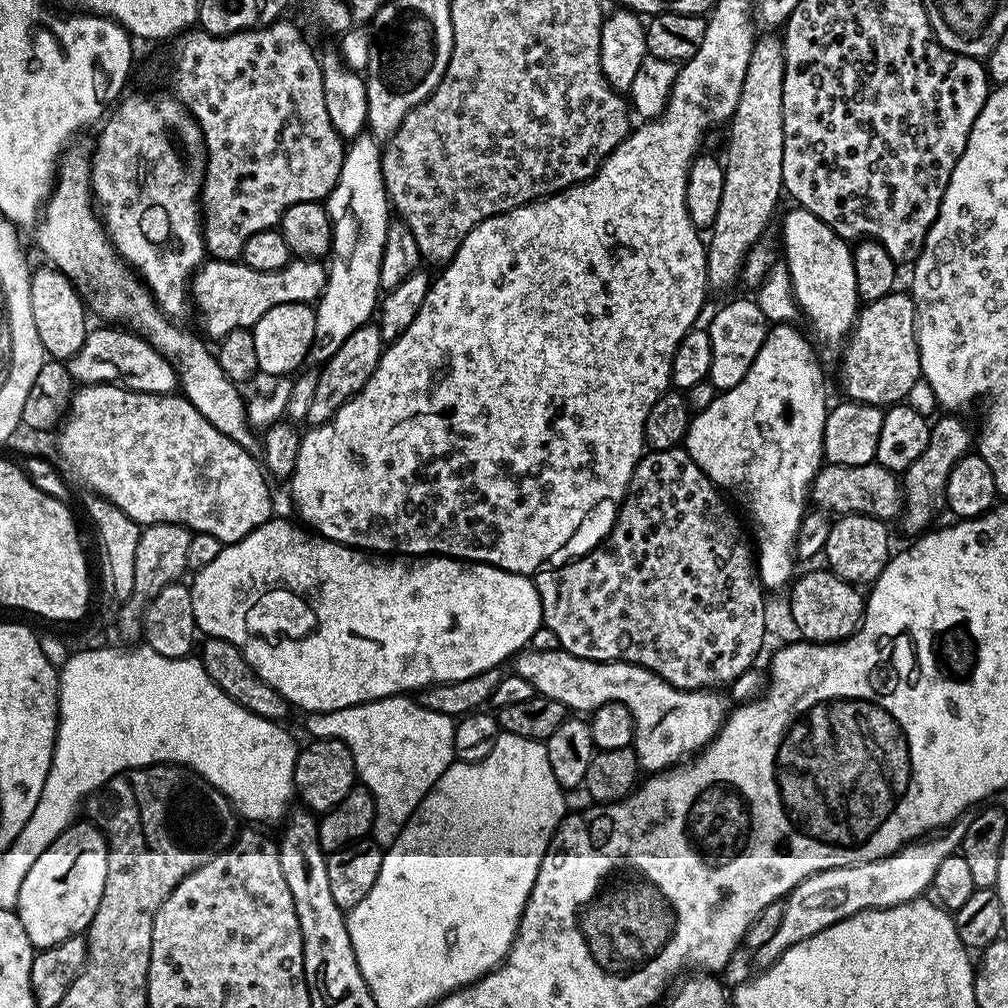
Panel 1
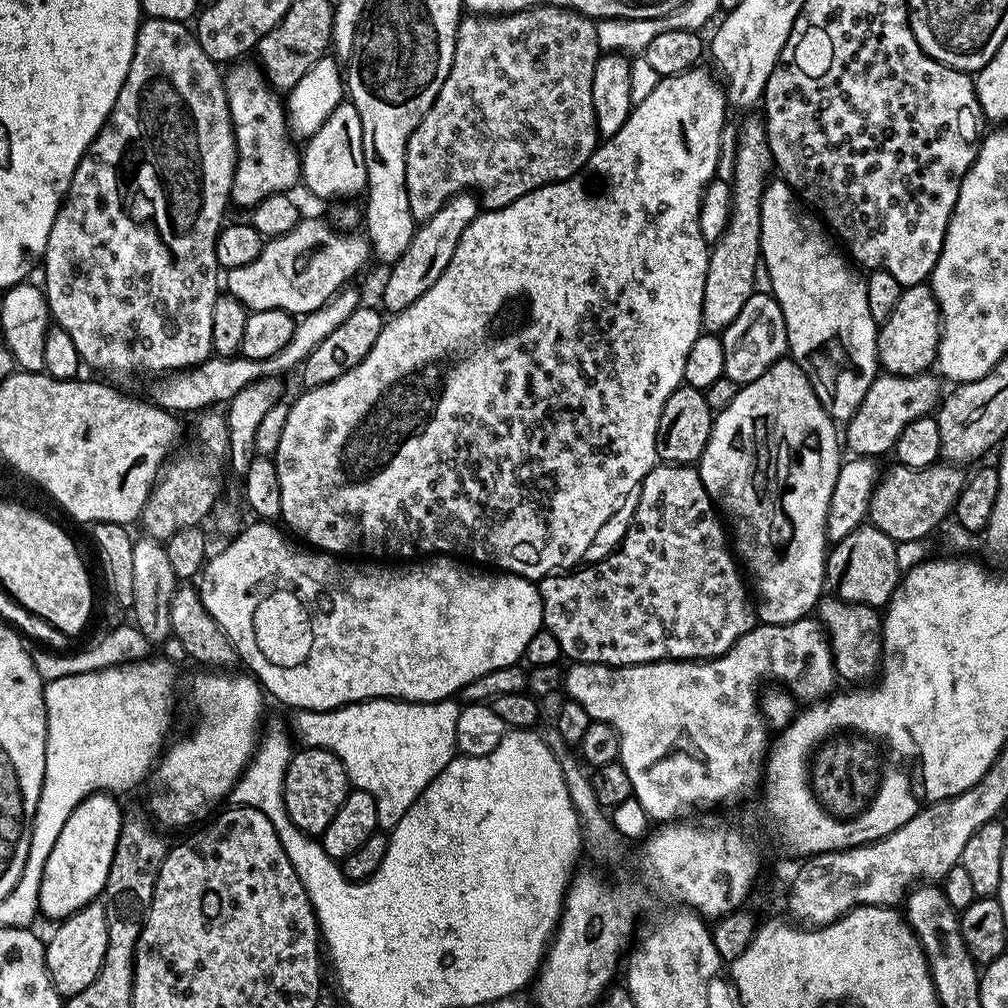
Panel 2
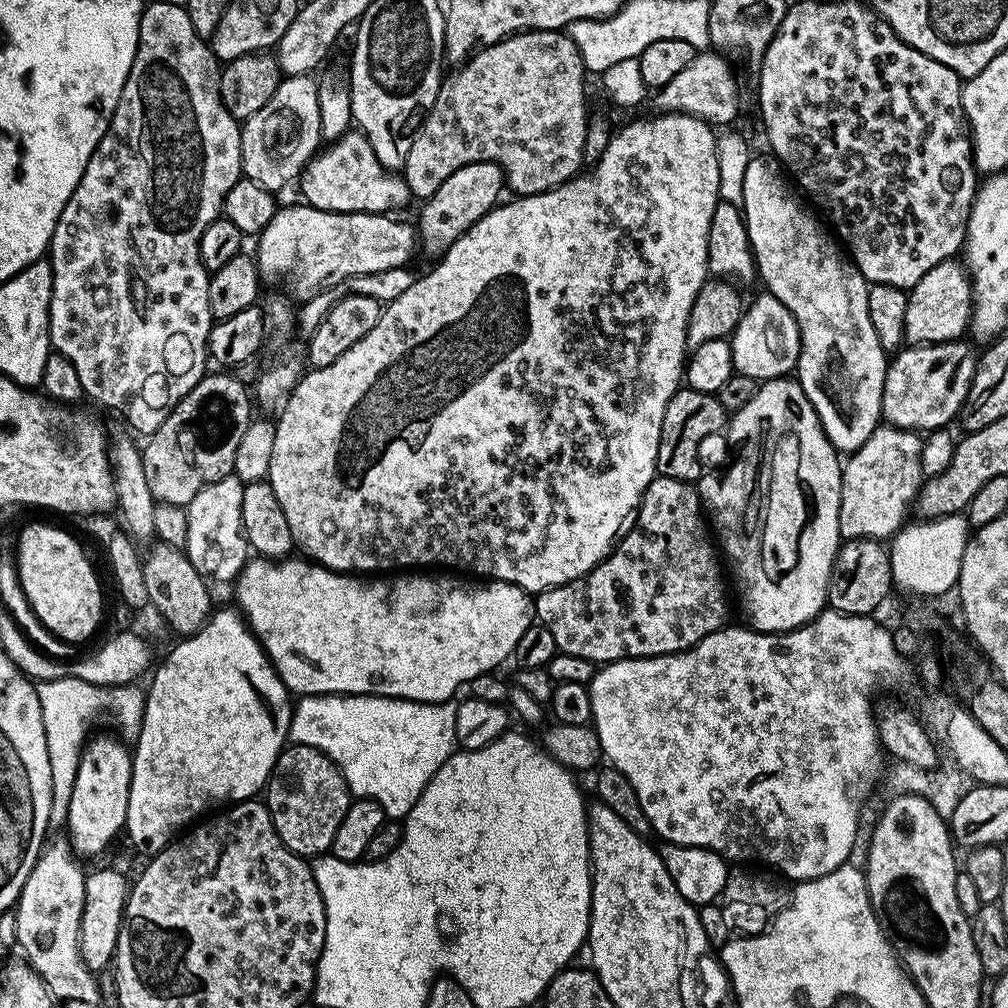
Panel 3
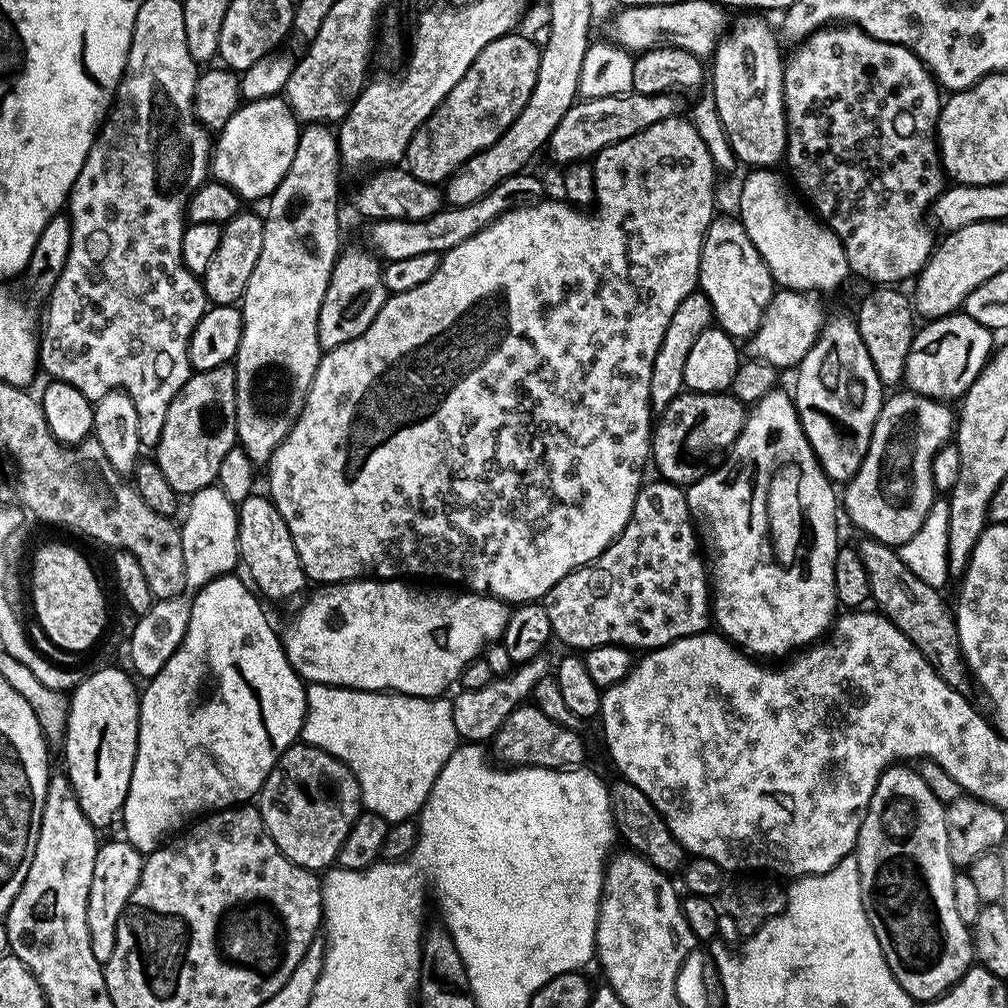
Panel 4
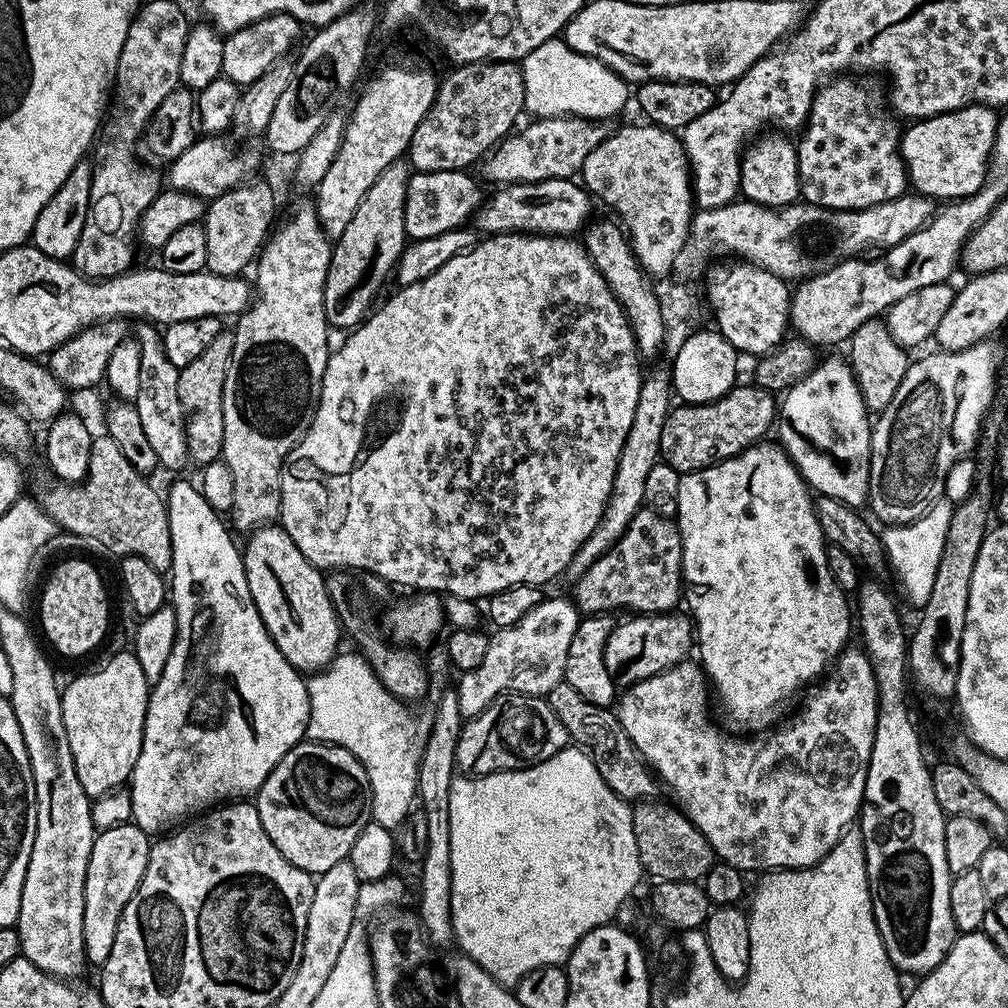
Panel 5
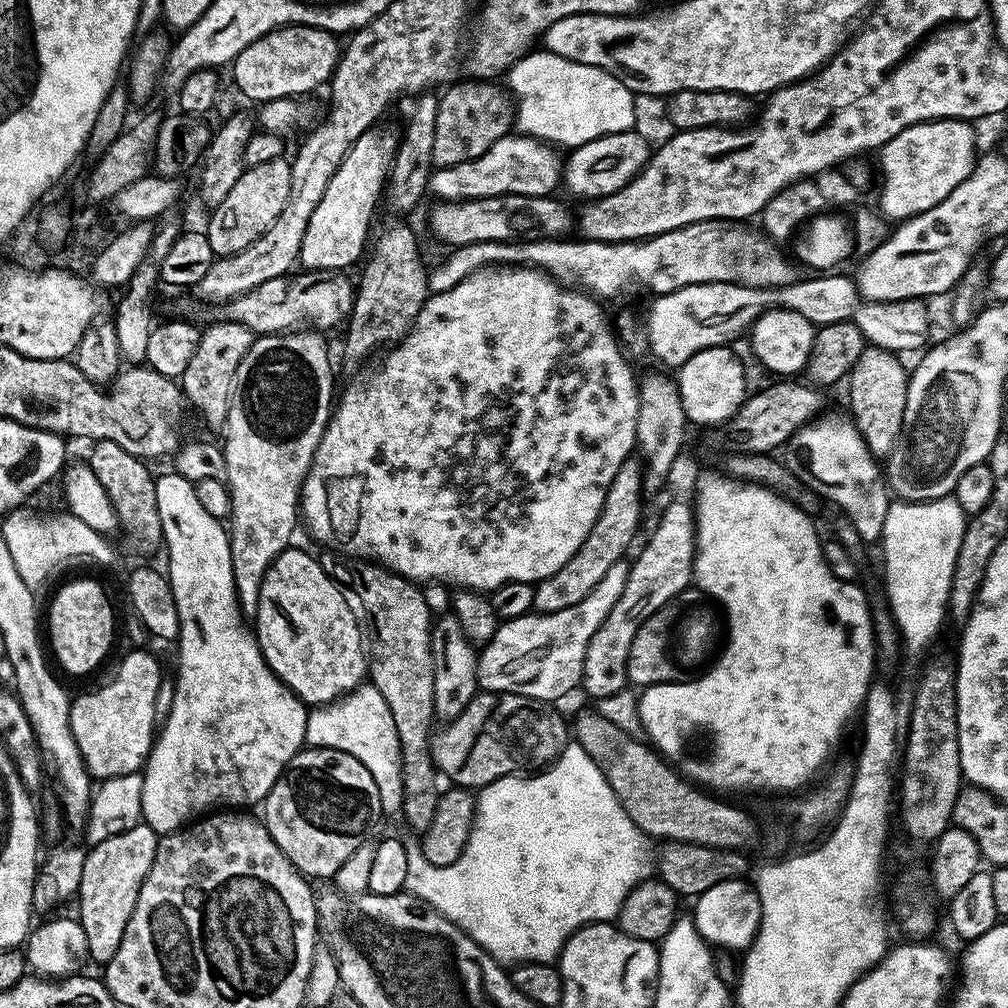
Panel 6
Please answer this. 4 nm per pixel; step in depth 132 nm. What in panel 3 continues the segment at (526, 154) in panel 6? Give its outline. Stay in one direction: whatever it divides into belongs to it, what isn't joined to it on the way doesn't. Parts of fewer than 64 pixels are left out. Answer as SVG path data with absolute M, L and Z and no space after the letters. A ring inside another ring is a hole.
M715 50L701 51L666 86L655 93L652 104L660 114L683 112L685 116L697 116L713 126L728 124L735 120L740 112L740 88L736 85L736 76L721 53Z

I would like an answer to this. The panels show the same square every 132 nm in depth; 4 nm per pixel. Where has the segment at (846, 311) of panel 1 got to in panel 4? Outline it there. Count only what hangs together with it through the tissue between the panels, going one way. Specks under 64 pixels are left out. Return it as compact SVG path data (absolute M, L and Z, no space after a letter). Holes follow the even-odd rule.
M757 168L747 174L749 176L745 178L744 185L740 188L740 213L738 213L738 219L746 230L750 242L754 242L754 250L758 250L762 262L766 262L773 281L781 289L789 292L817 294L816 292L834 291L847 276L850 276L846 250L844 249L844 243L838 238L838 234L834 234L823 220L813 215L809 205L793 191L787 179L784 181L776 173L776 170ZM851 315L836 316L833 320L831 317L825 323L814 346L808 351L806 358L800 361L799 372L794 403L802 430L828 479L833 482L852 480L862 466L864 455L870 446L876 419L880 417L880 408L886 399L886 388L880 383L878 374L874 370L874 362L870 362L870 354L866 354L866 344L862 342L862 334Z

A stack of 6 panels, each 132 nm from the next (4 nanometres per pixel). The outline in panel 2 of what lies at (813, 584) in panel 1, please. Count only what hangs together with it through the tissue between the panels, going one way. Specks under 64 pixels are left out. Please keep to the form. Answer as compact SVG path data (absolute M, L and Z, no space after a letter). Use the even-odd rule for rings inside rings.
M835 594L825 595L817 603L814 612L820 621L820 627L828 633L828 644L832 647L837 677L841 681L852 680L848 682L871 681L877 675L884 651L881 613L869 604L841 600Z

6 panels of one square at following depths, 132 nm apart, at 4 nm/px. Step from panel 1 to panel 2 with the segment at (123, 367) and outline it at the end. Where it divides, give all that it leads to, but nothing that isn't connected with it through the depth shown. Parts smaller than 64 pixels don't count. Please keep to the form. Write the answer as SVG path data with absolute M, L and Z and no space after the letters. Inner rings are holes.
M352 287L341 288L318 310L303 313L296 320L296 329L290 342L286 342L286 346L282 346L282 350L278 350L278 354L265 360L246 358L239 354L235 356L213 355L211 358L203 360L202 363L195 364L192 368L185 368L157 379L160 381L152 388L151 399L168 412L196 414L211 406L227 405L240 390L250 386L255 380L260 380L264 376L280 376L286 374L286 371L294 367L295 364L296 367L303 365L304 360L322 342L322 338L326 338L334 330L338 330L338 326L342 326L342 322L346 322L346 318L350 318L350 314L354 314L354 310L361 307L360 292Z

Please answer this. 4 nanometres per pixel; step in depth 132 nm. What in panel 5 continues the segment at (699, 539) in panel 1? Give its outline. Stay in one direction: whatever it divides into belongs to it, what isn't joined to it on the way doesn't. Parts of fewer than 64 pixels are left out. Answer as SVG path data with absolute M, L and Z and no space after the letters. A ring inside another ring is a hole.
M644 506L634 514L630 526L624 531L622 538L618 538L615 546L575 581L574 603L584 614L616 614L619 608L629 608L629 613L632 614L668 614L675 609L672 607L679 600L681 603L683 575L682 538L675 519L668 517L667 520Z

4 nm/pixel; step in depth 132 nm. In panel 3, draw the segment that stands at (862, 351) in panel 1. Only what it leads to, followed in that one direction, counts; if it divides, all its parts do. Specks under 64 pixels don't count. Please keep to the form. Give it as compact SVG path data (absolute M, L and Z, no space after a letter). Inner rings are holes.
M959 259L944 260L924 275L908 292L904 338L909 345L945 344L960 340L972 319L972 282Z

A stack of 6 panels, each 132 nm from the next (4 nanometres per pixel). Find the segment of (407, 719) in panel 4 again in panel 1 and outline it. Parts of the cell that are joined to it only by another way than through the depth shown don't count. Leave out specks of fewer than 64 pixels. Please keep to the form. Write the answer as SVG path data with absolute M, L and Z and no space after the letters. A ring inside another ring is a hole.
M404 694L355 704L342 710L314 712L307 719L309 737L340 740L350 750L359 783L368 789L376 803L371 839L385 850L398 838L422 798L426 798L438 778L456 760L456 720L428 709Z

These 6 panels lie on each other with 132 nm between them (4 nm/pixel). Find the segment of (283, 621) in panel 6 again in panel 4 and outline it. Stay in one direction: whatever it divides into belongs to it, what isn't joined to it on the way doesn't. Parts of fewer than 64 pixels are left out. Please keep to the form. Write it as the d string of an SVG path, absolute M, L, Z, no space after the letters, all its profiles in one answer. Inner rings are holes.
M250 495L238 505L237 546L239 559L243 567L248 567L253 580L251 583L261 597L269 596L272 600L288 600L303 590L306 577L302 562L298 558L298 550L294 546L294 538L282 514L278 514L275 504L267 495Z

